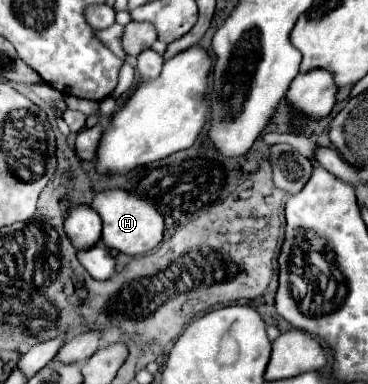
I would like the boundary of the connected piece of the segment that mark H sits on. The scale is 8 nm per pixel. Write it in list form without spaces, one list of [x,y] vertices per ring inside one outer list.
[[[104,190],[98,192],[92,200],[92,208],[100,214],[104,228],[102,228],[102,240],[108,248],[116,248],[124,254],[138,256],[144,252],[150,252],[154,246],[160,244],[162,232],[164,232],[164,218],[160,212],[146,200],[140,200],[124,190]]]

